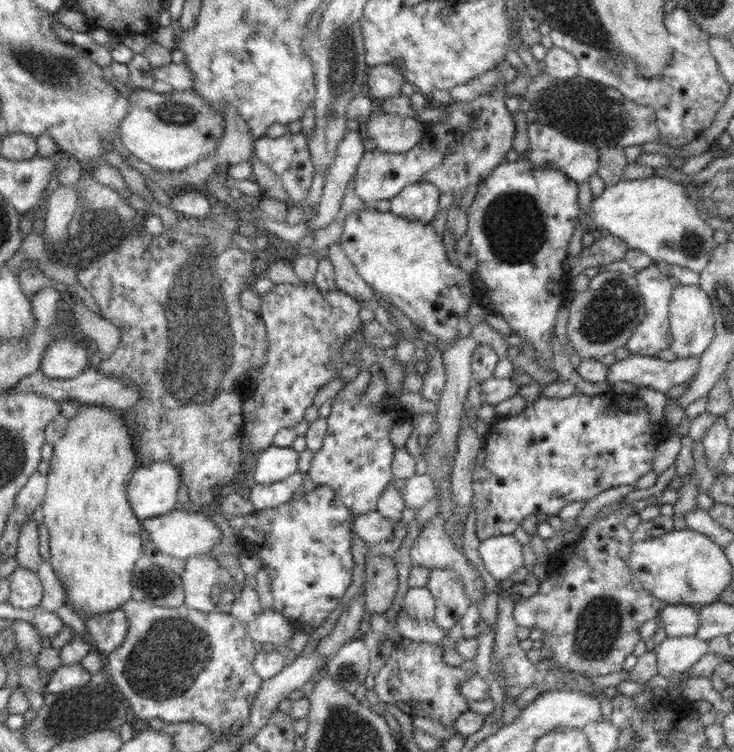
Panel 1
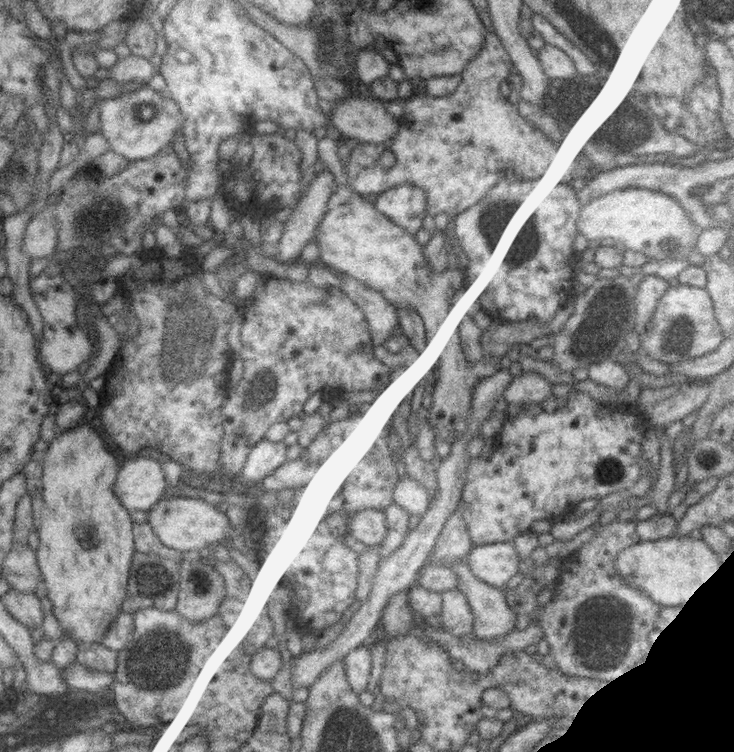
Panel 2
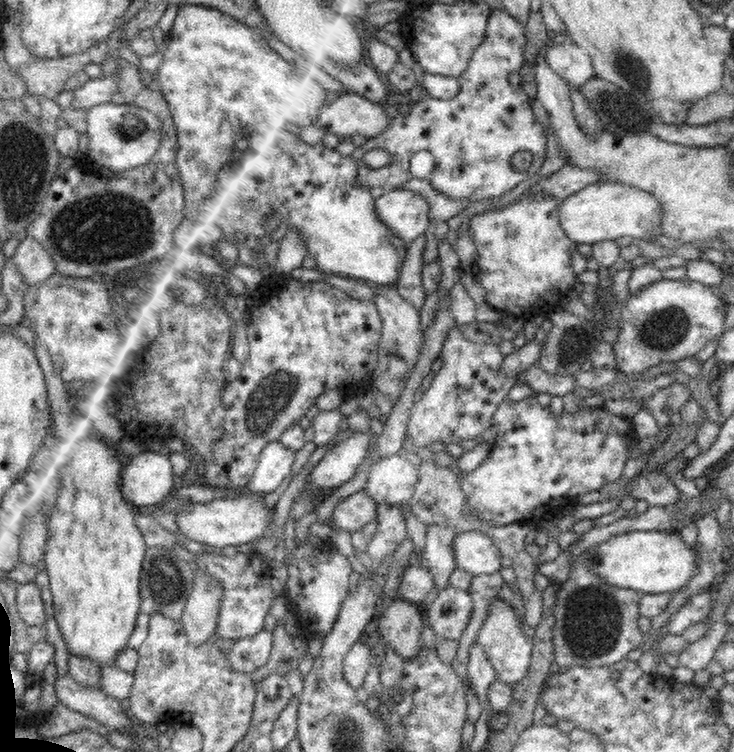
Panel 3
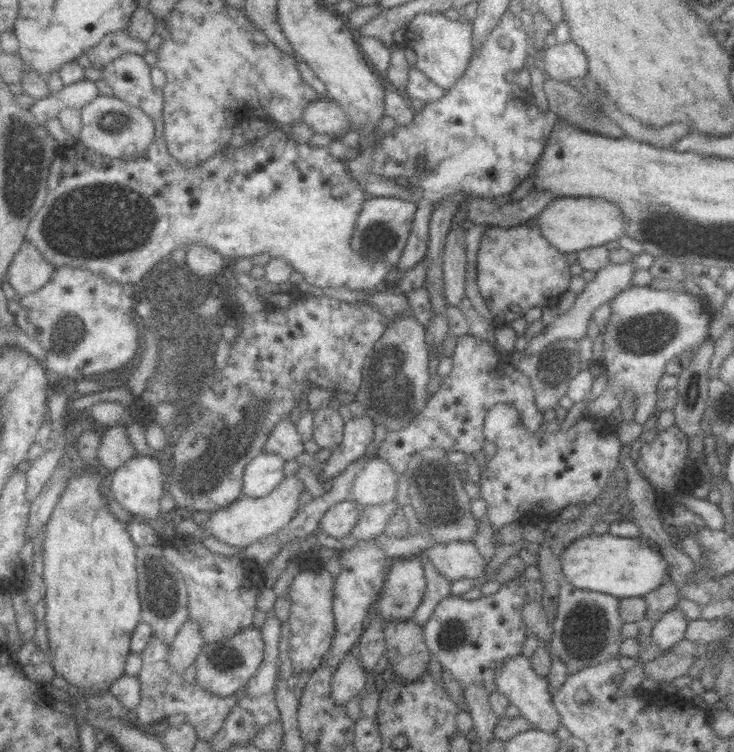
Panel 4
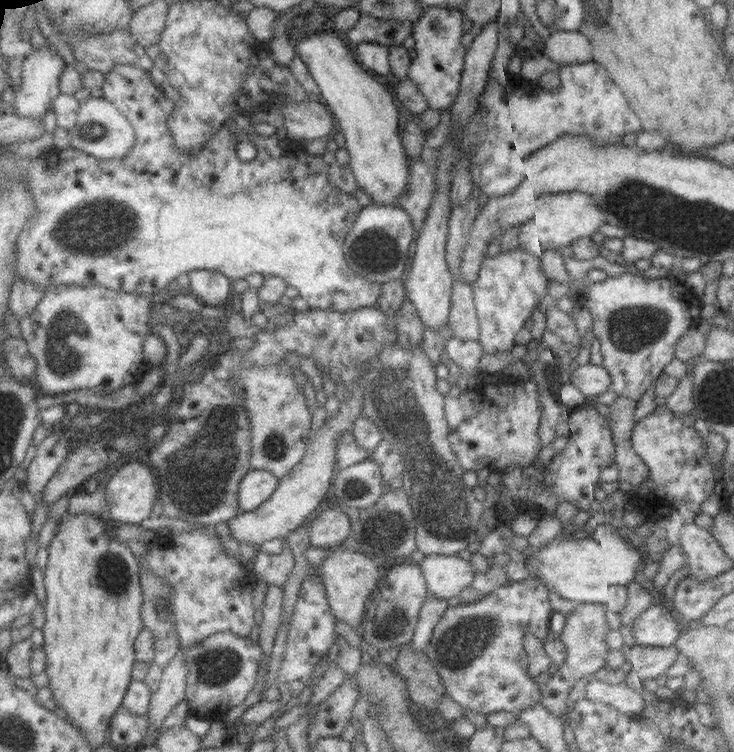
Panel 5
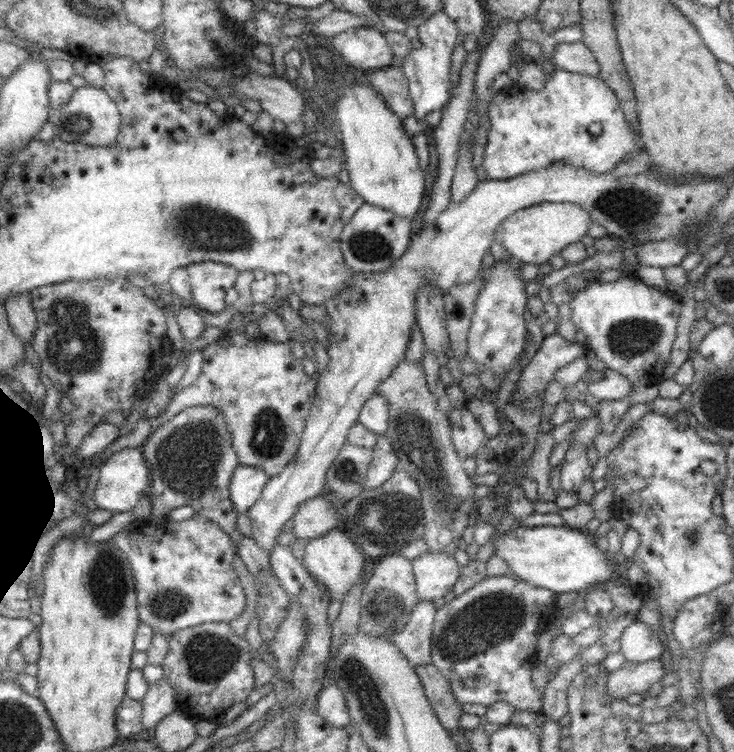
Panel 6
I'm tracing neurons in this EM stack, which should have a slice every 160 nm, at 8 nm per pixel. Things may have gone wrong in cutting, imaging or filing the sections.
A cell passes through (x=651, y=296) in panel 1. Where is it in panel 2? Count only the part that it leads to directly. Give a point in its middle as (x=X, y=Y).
(x=651, y=289)

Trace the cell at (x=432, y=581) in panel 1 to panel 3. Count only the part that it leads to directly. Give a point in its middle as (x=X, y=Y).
(x=447, y=616)

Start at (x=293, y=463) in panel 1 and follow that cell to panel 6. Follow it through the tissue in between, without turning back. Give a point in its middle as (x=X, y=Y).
(x=249, y=484)

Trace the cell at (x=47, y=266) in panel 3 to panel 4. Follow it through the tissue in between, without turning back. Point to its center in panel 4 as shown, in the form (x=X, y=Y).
(x=31, y=270)

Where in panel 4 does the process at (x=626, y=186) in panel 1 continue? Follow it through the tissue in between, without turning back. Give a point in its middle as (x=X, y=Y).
(x=570, y=224)

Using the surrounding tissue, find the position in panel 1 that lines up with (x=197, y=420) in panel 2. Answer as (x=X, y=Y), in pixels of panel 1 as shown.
(x=207, y=426)

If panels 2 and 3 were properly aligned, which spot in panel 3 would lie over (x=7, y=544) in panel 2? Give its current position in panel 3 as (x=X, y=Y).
(x=15, y=541)

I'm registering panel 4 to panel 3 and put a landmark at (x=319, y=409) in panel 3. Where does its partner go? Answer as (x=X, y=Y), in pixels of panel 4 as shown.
(x=316, y=415)

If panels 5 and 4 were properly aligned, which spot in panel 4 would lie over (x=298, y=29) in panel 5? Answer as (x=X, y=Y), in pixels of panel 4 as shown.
(x=296, y=20)

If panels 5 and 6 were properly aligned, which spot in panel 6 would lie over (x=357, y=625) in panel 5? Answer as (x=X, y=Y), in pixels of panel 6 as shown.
(x=355, y=616)

